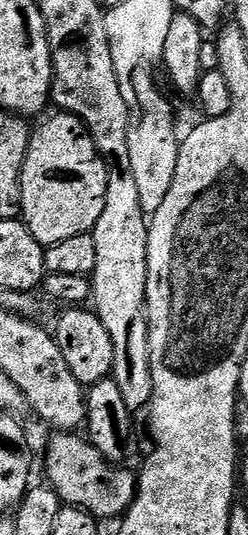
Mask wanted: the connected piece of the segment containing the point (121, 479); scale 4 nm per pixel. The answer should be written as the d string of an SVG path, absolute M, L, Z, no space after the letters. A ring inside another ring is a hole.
M56 432L47 449L48 482L66 506L85 508L95 518L122 516L138 491L138 476L125 465L112 465L86 438Z

